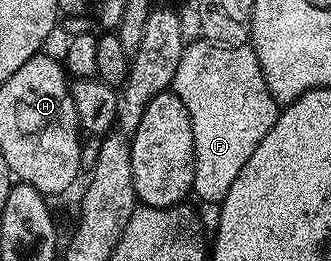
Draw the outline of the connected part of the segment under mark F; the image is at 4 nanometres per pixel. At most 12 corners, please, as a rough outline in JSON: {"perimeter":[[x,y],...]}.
{"perimeter":[[198,38],[174,91],[192,191],[222,203],[273,126],[255,49]]}

